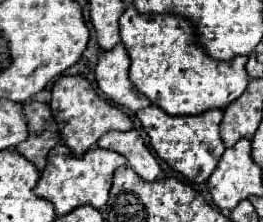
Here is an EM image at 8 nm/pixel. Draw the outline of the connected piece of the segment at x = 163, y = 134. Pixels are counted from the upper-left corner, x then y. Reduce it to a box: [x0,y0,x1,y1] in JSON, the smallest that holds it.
[137,106,225,184]

